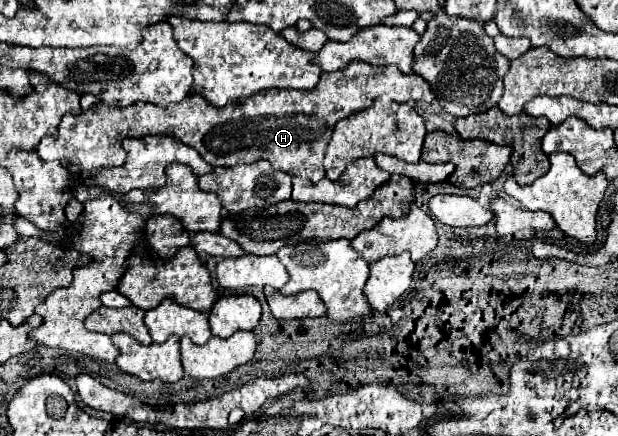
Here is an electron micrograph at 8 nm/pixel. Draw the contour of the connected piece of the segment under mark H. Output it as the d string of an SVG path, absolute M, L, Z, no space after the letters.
M353 62L337 72L323 72L317 88L311 90L289 90L289 92L259 92L257 96L245 98L245 100L231 100L225 108L213 108L213 104L205 104L201 96L187 96L185 100L177 104L169 104L169 108L157 108L157 104L133 104L121 108L109 108L105 104L95 106L81 114L65 114L59 124L59 134L45 136L36 148L41 160L59 160L69 170L87 172L93 168L103 166L121 166L121 142L125 138L143 138L147 134L171 134L177 136L177 140L189 144L195 148L205 162L213 166L237 166L237 164L251 164L253 160L269 160L275 170L283 170L291 176L309 178L313 182L319 182L325 178L323 168L323 154L325 146L329 142L329 136L335 128L335 124L353 112L363 110L369 106L375 98L389 98L395 102L431 102L433 94L429 84L417 76L417 74L403 74L399 68L377 68L361 62Z

